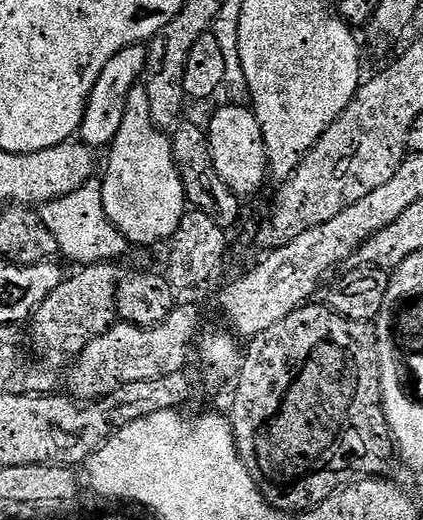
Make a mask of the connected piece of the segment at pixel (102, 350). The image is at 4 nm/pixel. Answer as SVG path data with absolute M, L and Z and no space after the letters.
M183 303L175 307L167 321L156 328L117 322L74 357L72 364L75 365L67 376L66 391L76 401L90 402L113 394L113 390L129 382L145 382L145 378L161 378L165 374L182 372L188 367L187 359L191 356L191 347L198 332L198 310L191 304Z

